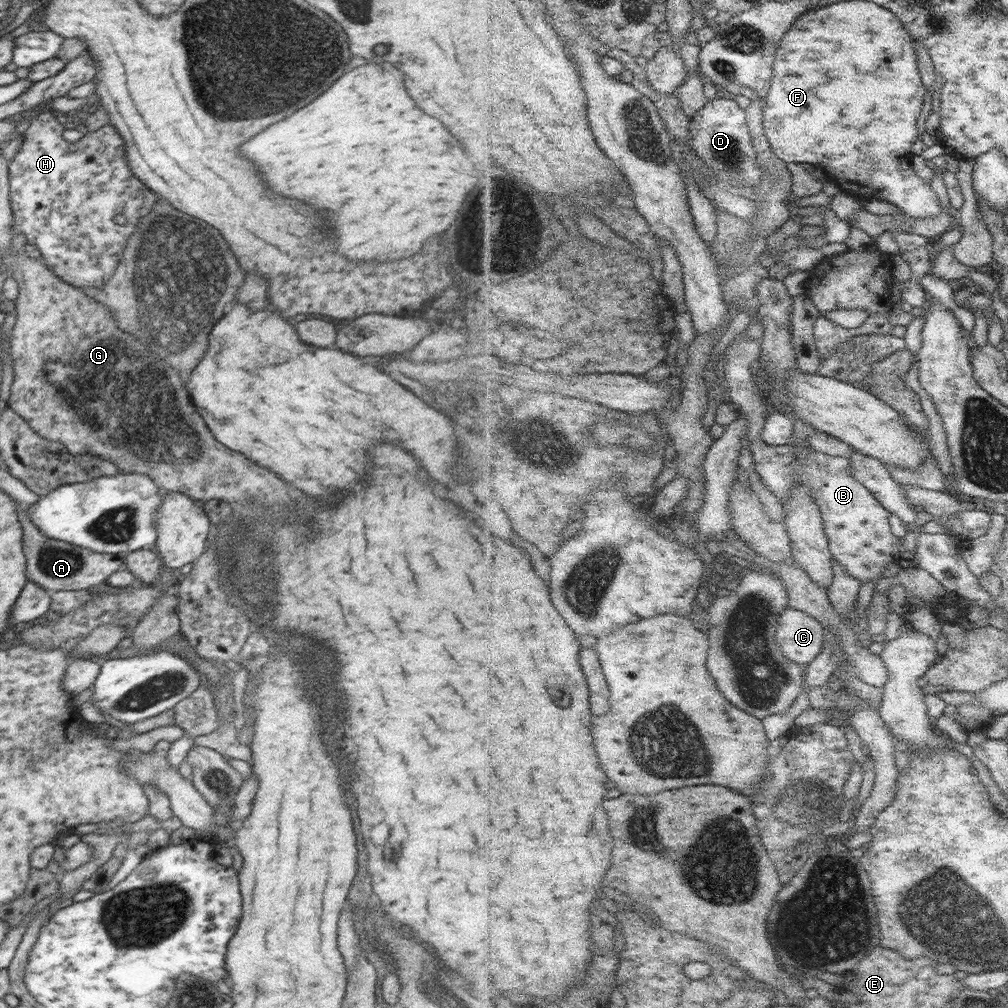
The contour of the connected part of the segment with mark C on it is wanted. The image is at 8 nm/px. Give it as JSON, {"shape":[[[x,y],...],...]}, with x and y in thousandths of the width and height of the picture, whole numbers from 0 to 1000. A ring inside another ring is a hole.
{"shape":[[[783,601],[771,621],[771,634],[780,652],[801,663],[818,645],[818,624],[806,609]]]}

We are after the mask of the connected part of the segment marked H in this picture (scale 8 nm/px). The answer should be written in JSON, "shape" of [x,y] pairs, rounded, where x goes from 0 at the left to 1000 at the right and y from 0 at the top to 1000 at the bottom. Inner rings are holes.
{"shape":[[[49,107],[34,117],[22,133],[22,146],[8,165],[13,231],[24,232],[32,243],[37,244],[41,249],[41,260],[65,282],[75,286],[100,285],[113,272],[138,216],[150,211],[160,197],[129,171],[124,142],[111,124],[90,130],[75,142],[63,139],[63,129],[63,124],[54,117]],[[119,212],[126,218],[123,223],[115,221],[115,214]]]}

